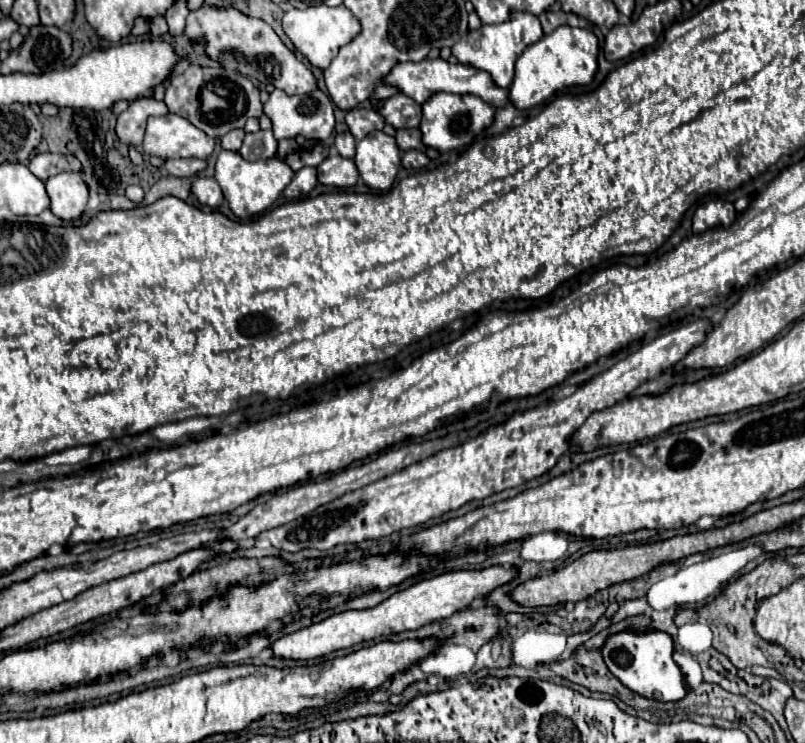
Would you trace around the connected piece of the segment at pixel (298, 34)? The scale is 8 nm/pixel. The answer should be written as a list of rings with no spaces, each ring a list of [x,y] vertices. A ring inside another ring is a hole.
[[[315,5],[307,9],[289,9],[285,11],[281,25],[285,35],[295,45],[295,49],[303,57],[307,57],[313,67],[321,67],[321,69],[327,69],[331,59],[335,57],[335,51],[343,43],[349,43],[359,33],[359,21],[351,15],[351,11],[345,5],[339,5],[339,7]]]

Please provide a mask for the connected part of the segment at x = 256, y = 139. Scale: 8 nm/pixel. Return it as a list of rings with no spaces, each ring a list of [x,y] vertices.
[[[259,129],[257,133],[247,133],[239,153],[247,161],[275,157],[275,153],[277,153],[277,139],[273,137],[271,129],[265,129],[265,131]]]

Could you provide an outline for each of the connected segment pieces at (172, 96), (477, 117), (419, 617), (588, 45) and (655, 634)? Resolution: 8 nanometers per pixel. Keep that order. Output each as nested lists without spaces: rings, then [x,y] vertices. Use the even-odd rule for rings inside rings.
[[[191,65],[185,73],[175,75],[165,91],[165,105],[173,115],[185,117],[191,121],[195,127],[205,131],[209,137],[223,137],[225,133],[243,127],[249,117],[261,117],[263,115],[263,103],[259,101],[259,89],[241,73],[237,71],[225,71],[223,67],[197,67]],[[201,87],[207,87],[213,91],[217,97],[227,101],[225,109],[215,109],[211,113],[201,113],[201,101],[199,101],[199,91]]]
[[[433,93],[423,105],[421,105],[421,123],[419,129],[423,133],[423,143],[427,147],[433,147],[437,151],[451,151],[451,149],[463,149],[465,145],[471,145],[473,139],[493,123],[495,109],[489,103],[483,103],[483,99],[475,95],[453,95],[453,93]]]
[[[489,567],[481,571],[449,571],[449,573],[419,581],[403,591],[397,591],[395,595],[391,595],[389,599],[385,599],[373,609],[343,611],[319,623],[303,627],[291,635],[283,635],[271,645],[271,651],[279,659],[305,661],[305,659],[315,659],[315,657],[321,657],[337,649],[345,649],[345,647],[351,647],[381,635],[419,629],[421,625],[427,625],[435,619],[447,619],[447,615],[453,615],[455,611],[465,609],[473,599],[481,599],[485,593],[511,581],[515,575],[517,571],[513,567]]]
[[[567,25],[557,27],[553,33],[529,45],[519,55],[515,63],[515,77],[509,87],[509,103],[513,103],[517,109],[529,109],[549,99],[555,91],[575,85],[589,85],[597,71],[597,53],[599,41],[591,29]]]
[[[625,629],[605,639],[599,649],[607,669],[631,691],[655,699],[655,701],[677,701],[687,693],[681,669],[673,661],[673,641],[663,631],[633,631]]]

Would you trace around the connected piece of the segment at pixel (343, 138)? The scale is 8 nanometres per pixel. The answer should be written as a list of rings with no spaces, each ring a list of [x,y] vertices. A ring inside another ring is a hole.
[[[349,131],[339,133],[339,135],[335,137],[335,149],[337,149],[337,153],[343,155],[343,157],[353,157],[353,155],[355,155],[355,137],[353,137]]]

